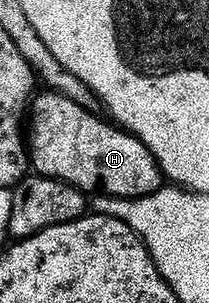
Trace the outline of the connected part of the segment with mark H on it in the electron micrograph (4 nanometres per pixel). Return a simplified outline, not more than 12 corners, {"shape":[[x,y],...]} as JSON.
{"shape":[[36,92],[30,168],[88,195],[144,197],[147,144],[60,93]]}

